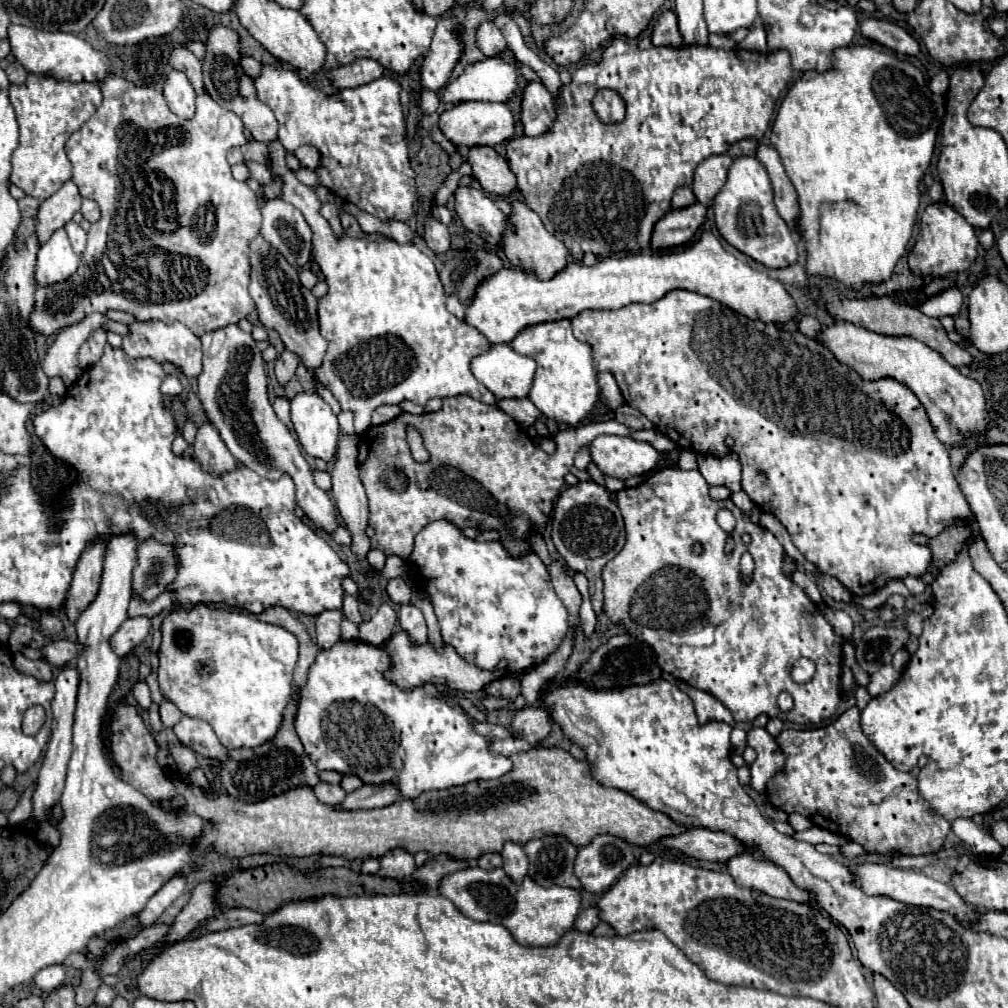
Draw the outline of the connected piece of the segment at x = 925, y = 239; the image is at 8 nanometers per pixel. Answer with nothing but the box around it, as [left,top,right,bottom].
[909,204,977,276]

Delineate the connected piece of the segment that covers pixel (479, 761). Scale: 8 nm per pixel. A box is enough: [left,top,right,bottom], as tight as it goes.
[295,640,513,798]

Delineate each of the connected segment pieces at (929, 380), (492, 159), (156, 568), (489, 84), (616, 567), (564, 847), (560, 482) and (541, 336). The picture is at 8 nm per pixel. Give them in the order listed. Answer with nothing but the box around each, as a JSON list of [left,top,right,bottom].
[[819,322,991,446],[467,146,517,196],[133,536,177,602],[443,48,519,104],[601,468,843,726],[523,836,581,888],[359,396,675,560],[511,320,599,424]]

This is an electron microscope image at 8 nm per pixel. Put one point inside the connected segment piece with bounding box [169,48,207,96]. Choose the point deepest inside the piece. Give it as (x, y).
(181, 59)

